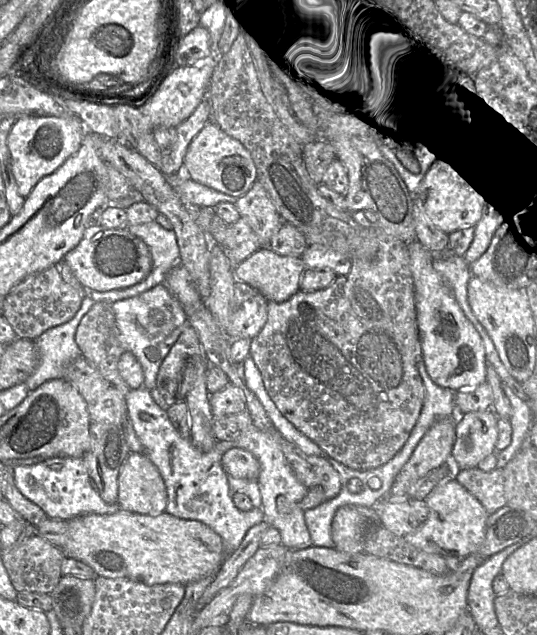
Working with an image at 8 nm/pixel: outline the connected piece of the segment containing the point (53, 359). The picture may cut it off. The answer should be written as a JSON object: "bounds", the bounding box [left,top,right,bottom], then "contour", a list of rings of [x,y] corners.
{"bounds":[24,296,94,392],"contour":[[[85,296],[71,320],[46,330],[34,341],[39,360],[35,370],[24,382],[30,392],[49,380],[64,379],[66,367],[82,356],[75,341],[75,333],[82,317],[94,303],[90,296]]]}

